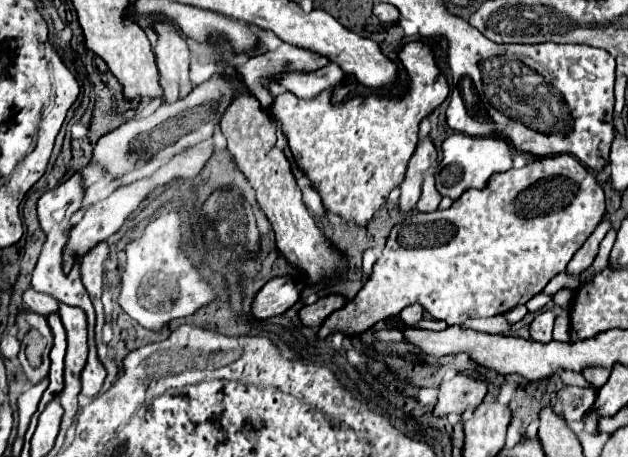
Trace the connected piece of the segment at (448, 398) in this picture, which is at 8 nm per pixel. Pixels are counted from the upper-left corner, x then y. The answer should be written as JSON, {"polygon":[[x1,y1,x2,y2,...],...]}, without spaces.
{"polygon":[[454,375,442,381,438,403,432,411,436,417,446,417,448,413,466,413,468,409,476,409,486,395,486,383,480,379,472,379,468,375]]}

